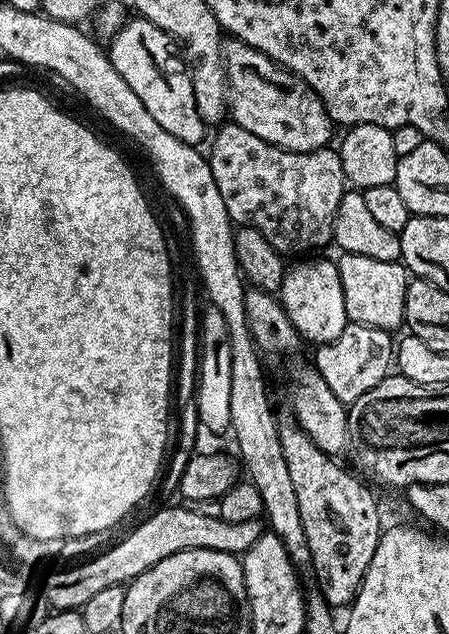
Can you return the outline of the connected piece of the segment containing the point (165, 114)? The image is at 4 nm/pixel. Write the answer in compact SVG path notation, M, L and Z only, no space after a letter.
M142 18L128 19L127 23L123 25L123 29L115 36L110 37L109 55L117 74L121 74L121 78L125 78L125 82L129 82L133 94L137 94L137 98L141 98L141 102L145 102L145 110L149 110L149 114L153 114L153 118L157 118L157 122L161 122L161 126L165 126L165 130L169 130L169 134L173 134L173 138L181 138L181 142L186 144L202 145L203 135L209 132L209 128L204 124L201 114L197 114L197 102L193 94L193 82L188 61L181 55L176 41L172 40L168 32L153 26L153 22Z

